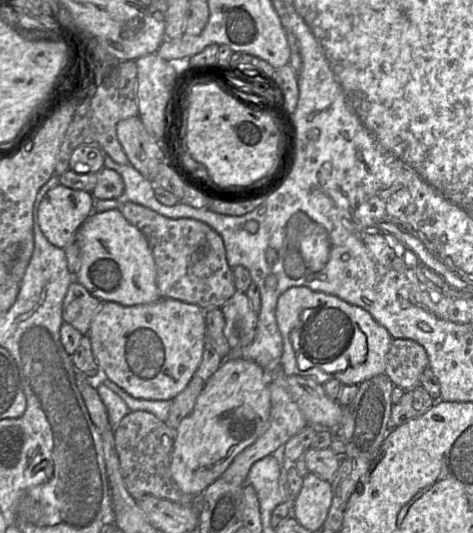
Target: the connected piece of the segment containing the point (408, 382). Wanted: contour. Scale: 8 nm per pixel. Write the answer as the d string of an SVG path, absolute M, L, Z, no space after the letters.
M396 338L386 358L386 374L395 386L410 391L420 384L423 371L429 367L425 348L411 339Z

